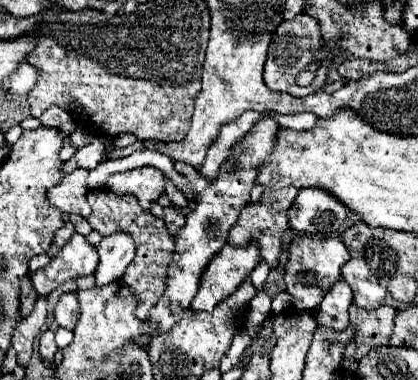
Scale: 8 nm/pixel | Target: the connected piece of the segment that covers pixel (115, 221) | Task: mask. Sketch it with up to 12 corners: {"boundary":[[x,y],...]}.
{"boundary":[[88,193],[86,221],[102,237],[124,231],[136,257],[124,283],[140,321],[166,289],[174,239],[134,195]]}

